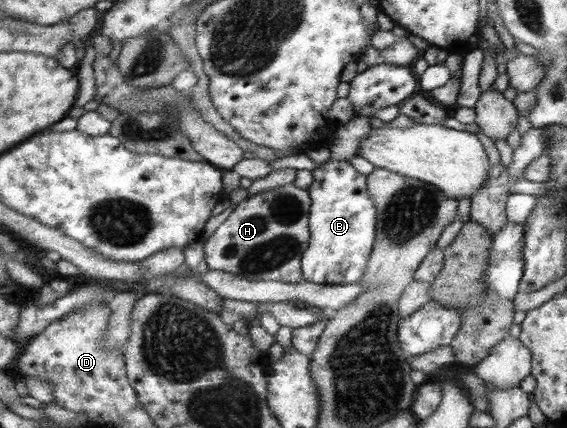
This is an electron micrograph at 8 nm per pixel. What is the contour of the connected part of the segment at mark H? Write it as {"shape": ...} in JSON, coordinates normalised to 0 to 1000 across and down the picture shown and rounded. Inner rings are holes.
{"shape":[[[519,425],[437,458],[363,558],[358,600],[367,626],[434,654],[504,661],[534,654],[531,607],[545,579],[549,484],[543,442],[522,437]]]}

